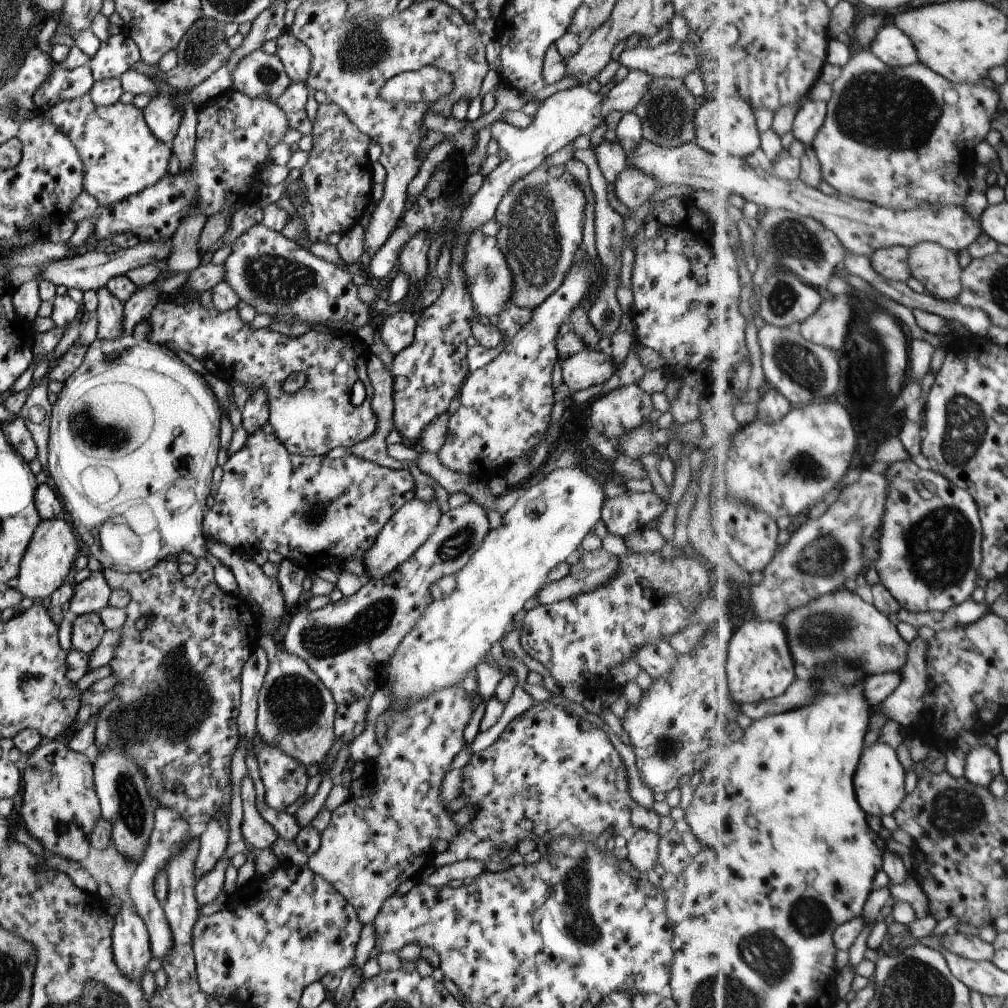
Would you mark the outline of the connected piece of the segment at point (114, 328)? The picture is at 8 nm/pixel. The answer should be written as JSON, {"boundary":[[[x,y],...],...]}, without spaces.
{"boundary":[[[104,287],[96,291],[97,333],[96,339],[112,340],[121,336],[121,302]]]}

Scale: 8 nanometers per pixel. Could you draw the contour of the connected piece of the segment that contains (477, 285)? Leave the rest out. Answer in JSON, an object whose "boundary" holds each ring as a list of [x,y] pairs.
{"boundary":[[[480,228],[476,229],[468,237],[462,264],[466,273],[467,291],[472,299],[473,313],[478,313],[482,320],[497,316],[503,304],[510,302],[512,279],[494,238],[483,236]]]}

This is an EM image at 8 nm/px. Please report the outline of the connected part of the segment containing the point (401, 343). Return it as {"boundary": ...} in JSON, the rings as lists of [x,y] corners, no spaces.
{"boundary":[[[397,311],[378,324],[375,337],[385,342],[388,350],[395,355],[412,344],[415,326],[413,314]]]}

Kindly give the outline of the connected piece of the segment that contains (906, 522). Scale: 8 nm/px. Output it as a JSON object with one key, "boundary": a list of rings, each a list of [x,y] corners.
{"boundary":[[[911,460],[895,462],[885,470],[890,482],[885,522],[882,522],[881,560],[877,570],[881,582],[901,604],[913,613],[946,612],[971,599],[977,588],[983,565],[984,531],[977,502],[966,489],[952,484],[943,474],[932,469],[921,470]]]}

